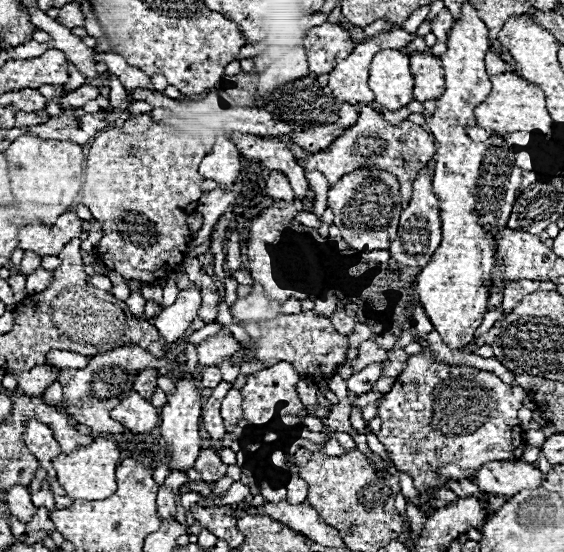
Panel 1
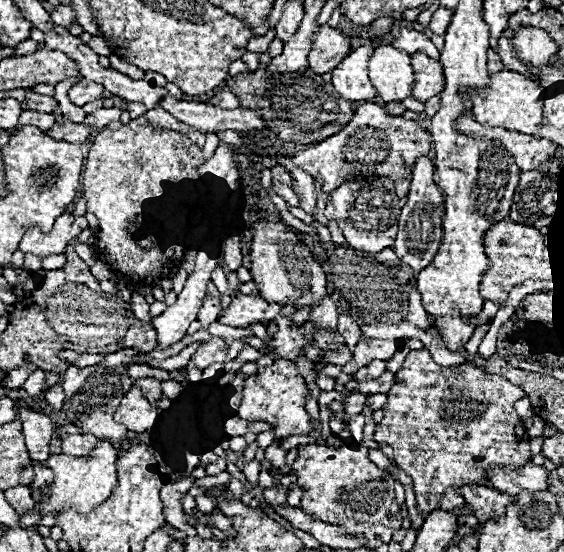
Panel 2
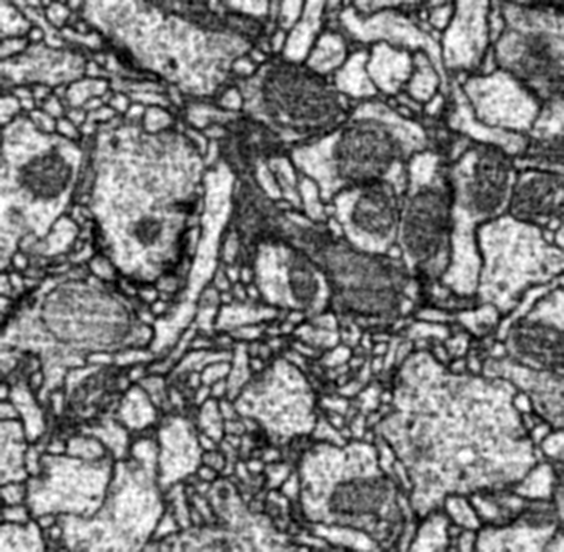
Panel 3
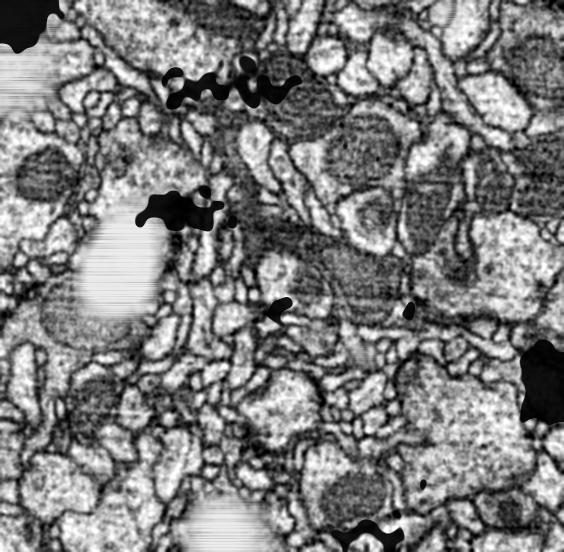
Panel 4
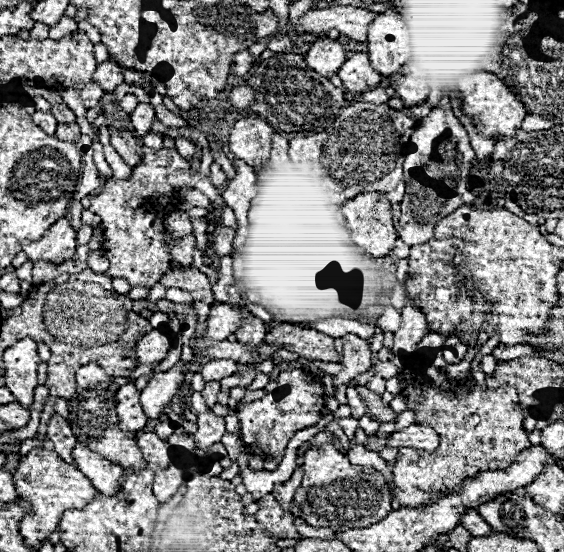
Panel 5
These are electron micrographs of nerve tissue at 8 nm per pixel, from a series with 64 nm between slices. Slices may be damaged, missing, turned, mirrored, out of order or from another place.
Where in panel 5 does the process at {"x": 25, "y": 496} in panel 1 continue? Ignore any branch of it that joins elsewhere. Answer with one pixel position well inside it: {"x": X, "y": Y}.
{"x": 3, "y": 489}

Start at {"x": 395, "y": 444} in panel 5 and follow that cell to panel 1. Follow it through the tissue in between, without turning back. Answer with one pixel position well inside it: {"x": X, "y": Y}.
{"x": 350, "y": 495}

